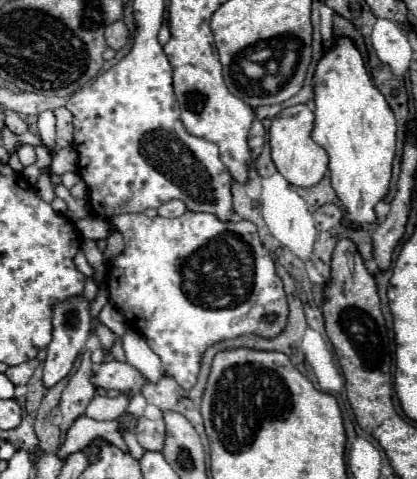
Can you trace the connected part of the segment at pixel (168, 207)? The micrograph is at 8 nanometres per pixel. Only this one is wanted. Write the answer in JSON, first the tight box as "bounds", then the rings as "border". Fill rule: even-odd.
{"bounds":[158,201,186,217],"border":[[[168,201],[168,203],[162,203],[158,207],[158,215],[160,217],[180,217],[182,213],[186,211],[186,205],[182,201]]]}

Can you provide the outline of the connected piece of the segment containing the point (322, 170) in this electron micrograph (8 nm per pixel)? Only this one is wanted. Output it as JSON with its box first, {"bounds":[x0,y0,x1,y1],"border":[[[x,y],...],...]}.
{"bounds":[270,105,328,187],"border":[[[294,105],[282,109],[272,125],[270,125],[270,145],[272,145],[272,161],[276,163],[278,173],[296,187],[312,187],[322,181],[328,171],[328,155],[326,151],[312,141],[314,113],[308,105]]]}

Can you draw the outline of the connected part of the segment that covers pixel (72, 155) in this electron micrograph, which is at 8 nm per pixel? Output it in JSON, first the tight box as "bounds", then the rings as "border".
{"bounds":[50,149,78,177],"border":[[[58,149],[58,153],[52,159],[50,173],[62,177],[68,171],[76,171],[78,169],[76,163],[78,163],[78,153],[74,149]]]}

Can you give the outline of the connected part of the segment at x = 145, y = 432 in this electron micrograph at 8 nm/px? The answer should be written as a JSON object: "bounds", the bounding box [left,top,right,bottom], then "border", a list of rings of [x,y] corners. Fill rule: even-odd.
{"bounds":[136,417,166,451],"border":[[[140,417],[136,423],[136,439],[146,451],[162,451],[164,447],[164,437],[166,437],[166,427],[164,421],[150,421],[146,417]]]}

